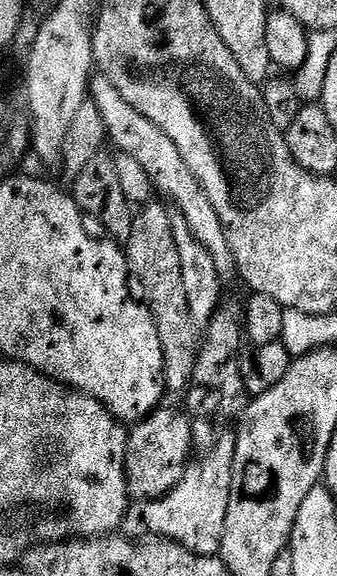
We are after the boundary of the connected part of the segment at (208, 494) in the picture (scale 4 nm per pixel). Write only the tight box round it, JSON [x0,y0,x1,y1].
[122,448,233,557]

